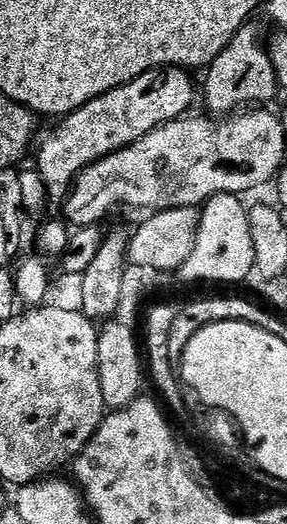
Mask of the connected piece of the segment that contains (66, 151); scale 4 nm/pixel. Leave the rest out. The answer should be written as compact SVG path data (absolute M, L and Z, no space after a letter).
M150 67L129 83L87 101L79 109L75 109L60 121L54 122L57 124L45 136L42 134L35 143L35 155L37 151L35 170L45 182L48 206L60 208L63 201L69 198L77 175L83 173L83 169L87 169L97 159L129 147L159 125L169 123L172 119L188 116L192 112L189 110L193 107L193 79L189 75L192 74L184 67Z

